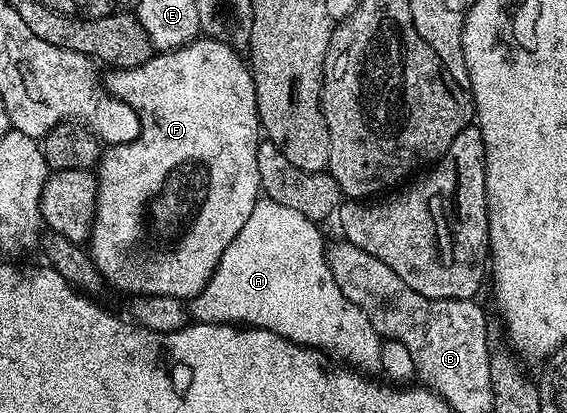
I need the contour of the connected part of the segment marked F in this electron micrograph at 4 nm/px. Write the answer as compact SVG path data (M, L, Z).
M199 38L183 48L171 52L151 55L148 62L135 68L116 68L107 71L104 76L104 87L116 98L120 98L136 114L142 123L142 129L137 140L131 144L115 144L107 147L101 153L96 165L98 177L98 197L96 198L96 214L94 228L90 231L88 251L91 260L98 267L101 279L106 280L114 288L122 292L130 292L134 296L177 296L192 298L204 290L204 286L212 278L224 250L240 234L244 222L248 222L248 214L252 214L252 206L260 198L258 171L256 170L256 150L260 143L260 125L258 123L258 107L256 106L256 86L254 75L250 72L250 65L245 59L238 56L229 43L220 38Z

